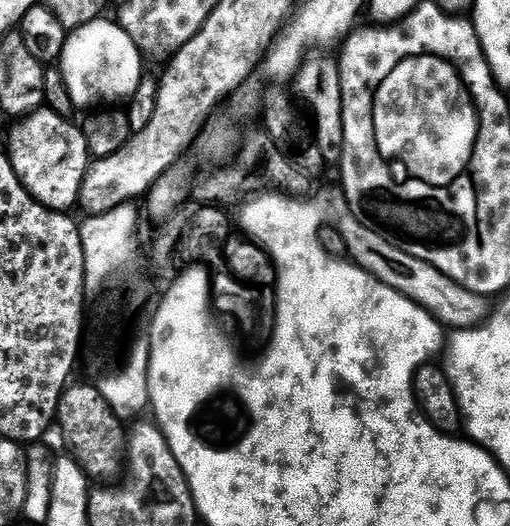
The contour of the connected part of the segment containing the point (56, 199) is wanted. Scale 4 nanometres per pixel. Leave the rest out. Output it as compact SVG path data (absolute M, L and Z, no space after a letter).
M45 106L33 116L21 119L12 128L12 141L6 145L6 151L12 161L18 178L28 189L30 195L39 204L46 205L53 212L67 213L70 210L70 202L78 202L83 182L90 165L90 153L84 129L79 123L74 124L71 119L62 117L52 108Z

